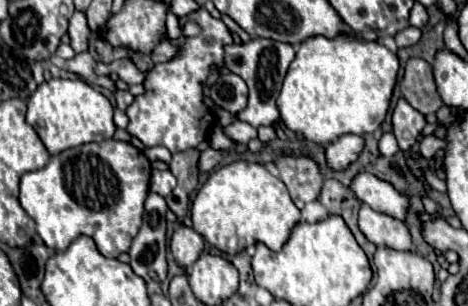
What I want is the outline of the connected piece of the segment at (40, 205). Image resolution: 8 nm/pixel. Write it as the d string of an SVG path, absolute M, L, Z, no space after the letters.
M107 139L61 151L43 169L23 173L19 201L37 223L45 245L57 253L65 251L75 237L87 235L93 237L101 255L119 257L129 251L131 239L139 231L149 177L151 163L143 151L131 143Z

